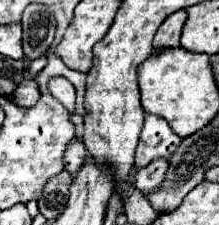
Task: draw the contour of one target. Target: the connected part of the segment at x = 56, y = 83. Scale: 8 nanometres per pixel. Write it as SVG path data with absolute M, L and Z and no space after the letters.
M55 77L50 80L48 88L50 93L58 101L62 102L68 111L71 111L70 113L72 122L75 124L75 126L79 126L77 127L77 134L82 134L81 131L83 131L83 117L74 112L76 91L73 85L64 77Z

